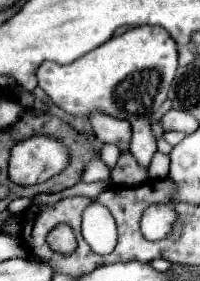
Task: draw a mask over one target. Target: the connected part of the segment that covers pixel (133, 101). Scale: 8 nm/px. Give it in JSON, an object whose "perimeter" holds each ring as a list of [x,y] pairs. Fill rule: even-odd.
{"perimeter":[[[134,26],[102,46],[90,50],[70,64],[42,62],[36,70],[38,86],[68,114],[88,116],[90,110],[102,110],[132,124],[130,154],[142,168],[150,166],[156,152],[156,138],[150,130],[150,116],[168,98],[168,88],[178,68],[178,44],[160,26]]]}

